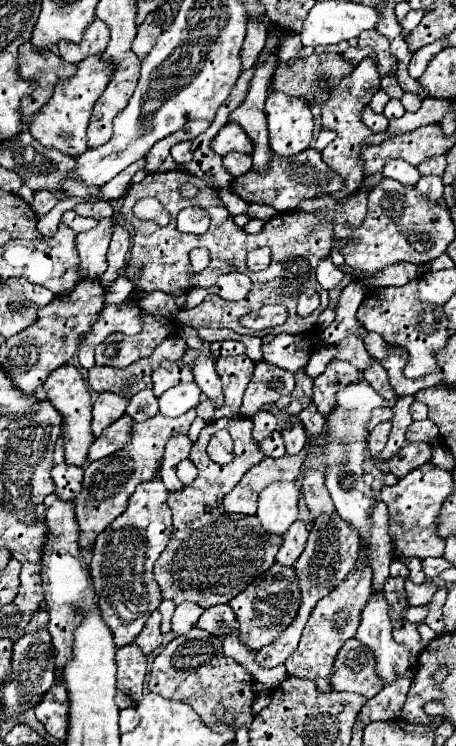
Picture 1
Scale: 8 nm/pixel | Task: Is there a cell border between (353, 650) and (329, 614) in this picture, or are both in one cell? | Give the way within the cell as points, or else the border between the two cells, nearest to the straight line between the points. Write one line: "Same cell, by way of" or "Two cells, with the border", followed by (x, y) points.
Two cells, with the border (333, 691), (331, 673), (333, 672), (336, 656), (348, 640), (355, 638)

